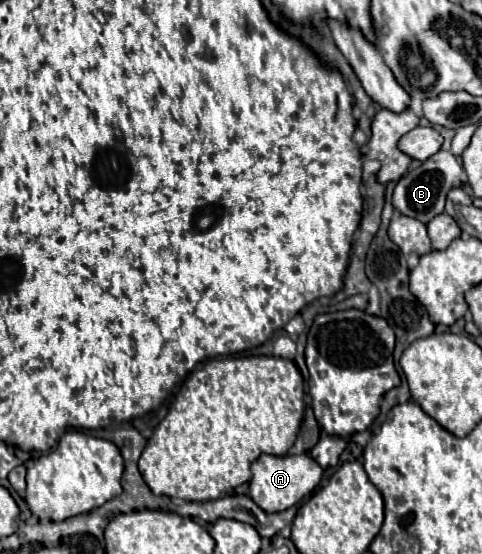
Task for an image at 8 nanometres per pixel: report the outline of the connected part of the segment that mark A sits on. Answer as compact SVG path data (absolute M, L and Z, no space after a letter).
M309 453L285 455L285 457L261 455L251 465L251 471L253 471L253 477L249 481L249 495L267 513L283 511L283 509L295 505L297 501L301 501L303 497L307 497L319 485L321 475L323 475L321 465Z

